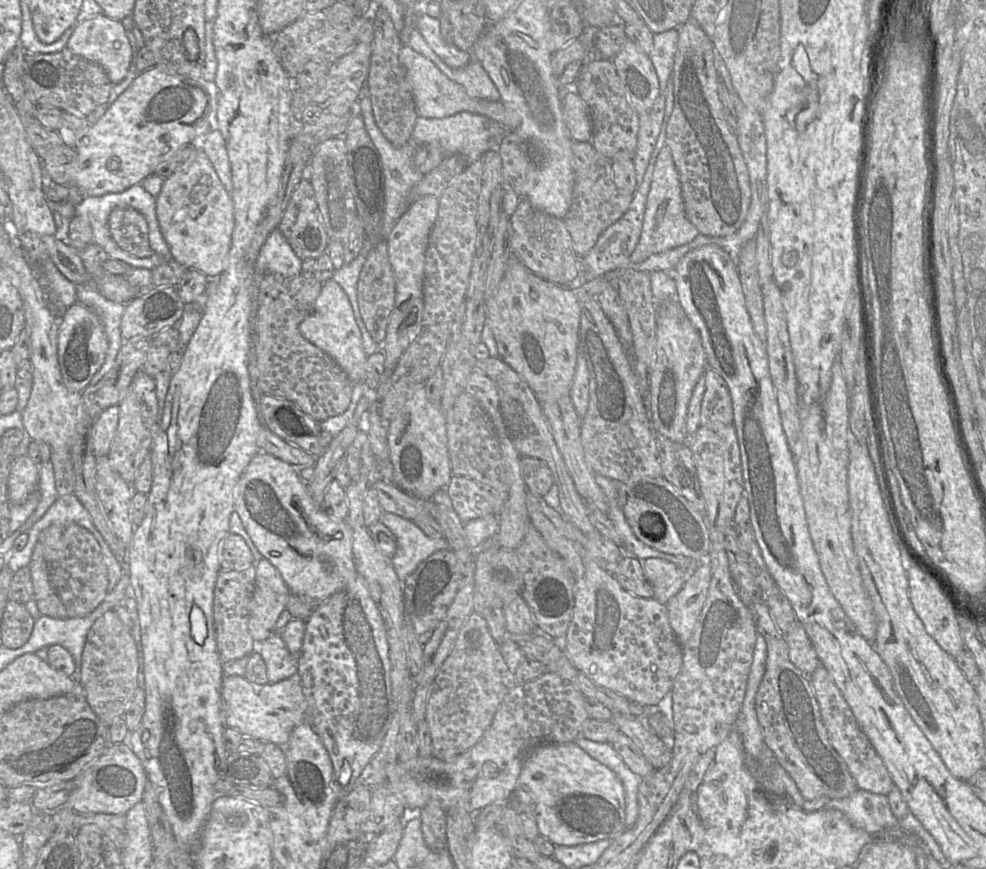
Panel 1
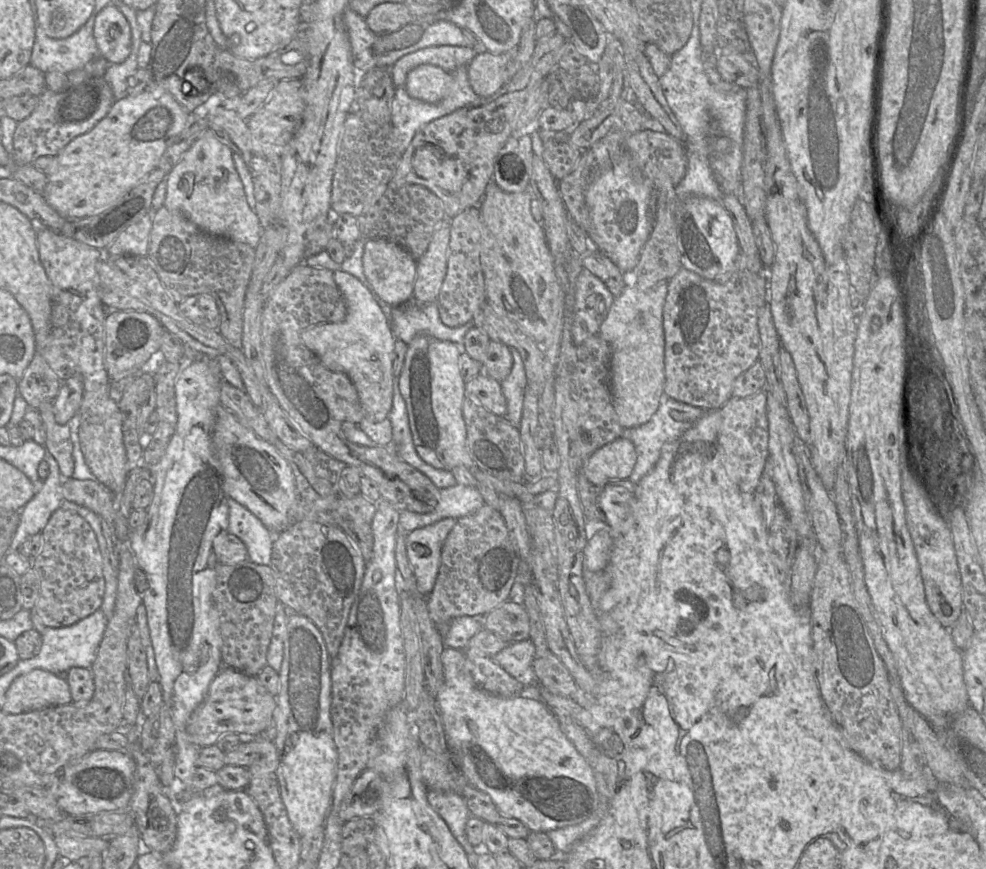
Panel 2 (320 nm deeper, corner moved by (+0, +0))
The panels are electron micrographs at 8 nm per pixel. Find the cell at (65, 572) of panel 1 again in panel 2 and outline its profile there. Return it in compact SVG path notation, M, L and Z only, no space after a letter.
M60 508L52 513L41 534L42 549L32 562L32 567L40 580L40 592L31 612L35 612L45 626L52 628L71 626L100 609L103 601L105 591L103 561L96 535L81 516Z

